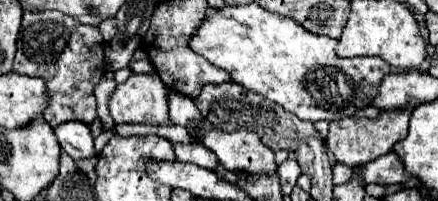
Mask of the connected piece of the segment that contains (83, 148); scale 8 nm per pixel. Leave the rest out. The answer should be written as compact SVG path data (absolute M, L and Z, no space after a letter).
M65 122L55 128L55 136L61 144L61 148L73 158L91 158L95 156L93 150L93 136L87 124L83 122Z

